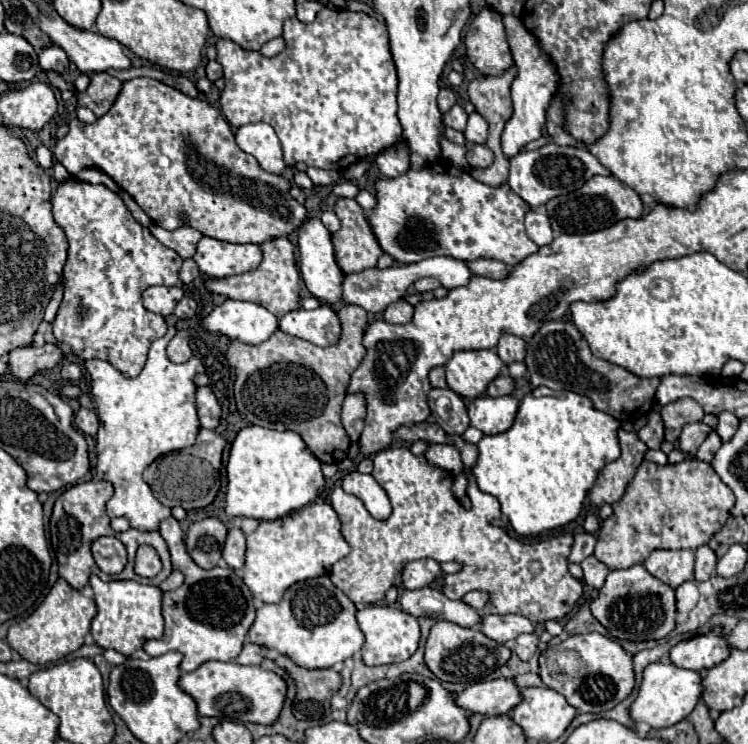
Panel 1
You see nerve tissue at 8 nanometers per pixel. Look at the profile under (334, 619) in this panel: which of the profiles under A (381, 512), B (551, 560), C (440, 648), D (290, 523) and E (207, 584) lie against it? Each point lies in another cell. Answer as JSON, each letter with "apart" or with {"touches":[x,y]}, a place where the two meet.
{"A":"apart","B":{"touches":[342,590]},"C":"apart","D":{"touches":[301,581]},"E":{"touches":[252,624]}}

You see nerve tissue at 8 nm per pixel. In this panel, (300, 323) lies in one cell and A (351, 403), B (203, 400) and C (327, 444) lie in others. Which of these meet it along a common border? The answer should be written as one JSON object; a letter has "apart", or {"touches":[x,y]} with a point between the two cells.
{"A":"apart","B":"apart","C":{"touches":[314,343]}}

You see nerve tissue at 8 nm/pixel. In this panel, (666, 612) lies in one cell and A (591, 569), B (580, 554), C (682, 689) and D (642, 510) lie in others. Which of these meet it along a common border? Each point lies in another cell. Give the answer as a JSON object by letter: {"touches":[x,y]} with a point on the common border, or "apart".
{"A":{"touches":[604,580]},"B":"apart","C":"apart","D":{"touches":[626,567]}}

